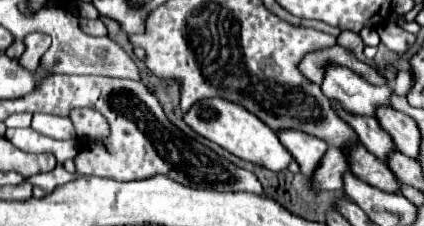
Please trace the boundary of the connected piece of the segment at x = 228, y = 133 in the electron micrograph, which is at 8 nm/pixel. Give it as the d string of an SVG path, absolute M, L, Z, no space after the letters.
M202 100L190 108L188 114L184 114L184 122L200 136L216 142L230 154L254 162L262 168L268 168L272 172L286 170L292 162L292 156L286 148L282 148L282 142L278 140L276 132L270 130L262 120L258 120L254 114L246 112L246 108L238 104L230 104L228 100Z

